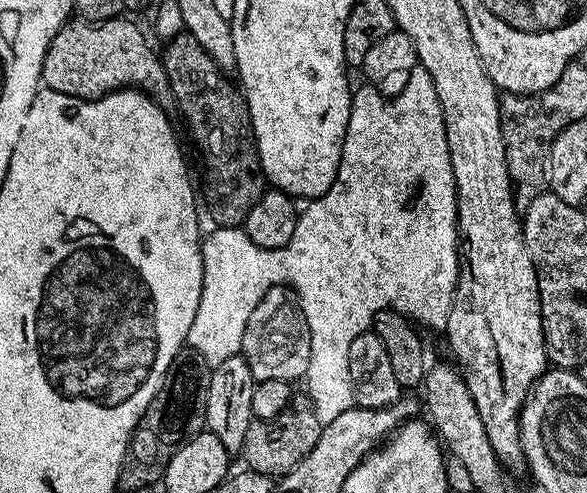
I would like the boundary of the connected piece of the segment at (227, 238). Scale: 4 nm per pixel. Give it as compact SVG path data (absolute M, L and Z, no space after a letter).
M420 64L415 66L406 75L406 83L397 94L387 100L375 87L366 84L363 90L355 89L350 100L350 115L348 116L348 128L344 136L342 145L342 155L340 156L340 168L336 172L336 180L328 192L324 192L319 198L307 201L304 209L298 215L296 232L292 240L284 248L275 250L265 250L256 244L252 244L250 237L246 235L245 229L233 226L223 226L211 229L211 234L207 233L202 239L202 263L204 264L204 280L202 281L202 291L200 292L200 308L196 308L196 320L192 320L190 336L188 339L189 349L200 352L204 360L212 364L217 364L235 357L241 351L244 328L248 324L248 316L260 304L260 300L274 286L289 286L290 289L298 293L302 304L302 311L308 320L308 328L312 336L312 356L310 357L310 394L308 401L313 406L318 419L323 424L336 420L340 412L348 412L354 405L354 393L350 383L350 373L348 372L348 348L356 336L367 333L374 325L374 317L381 310L396 310L400 314L415 323L423 322L426 326L438 332L445 331L450 313L454 307L454 293L458 287L458 271L460 269L460 243L458 241L458 189L454 183L454 169L450 163L450 153L446 143L446 125L442 119L442 109L440 100L436 96L436 84L432 84L432 76Z

